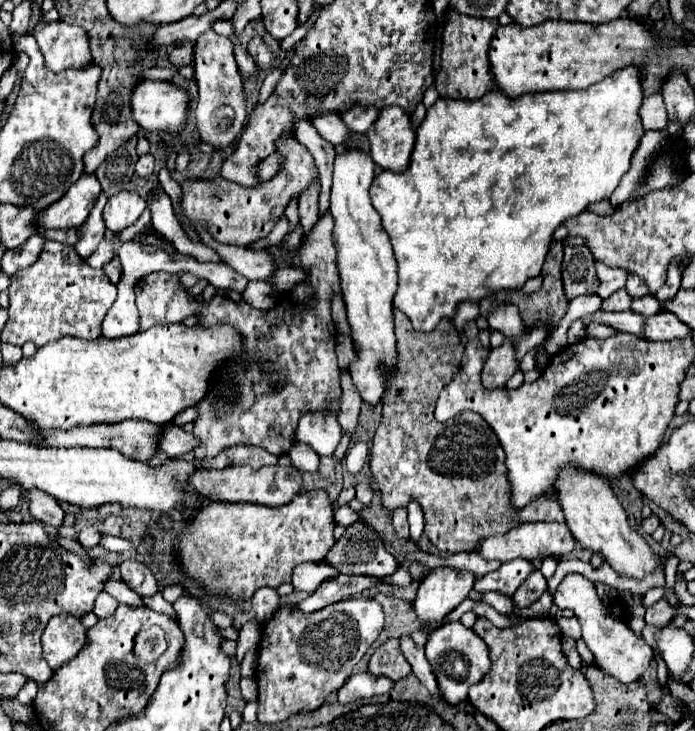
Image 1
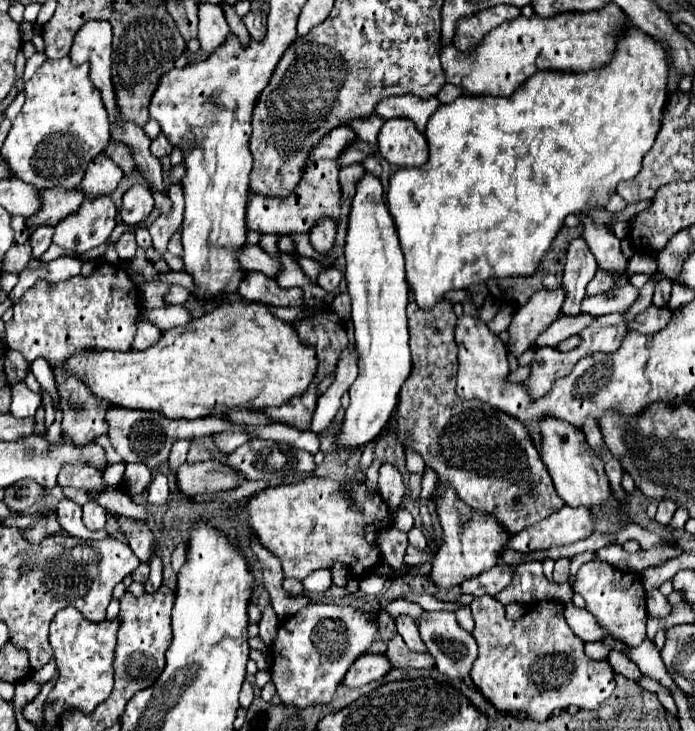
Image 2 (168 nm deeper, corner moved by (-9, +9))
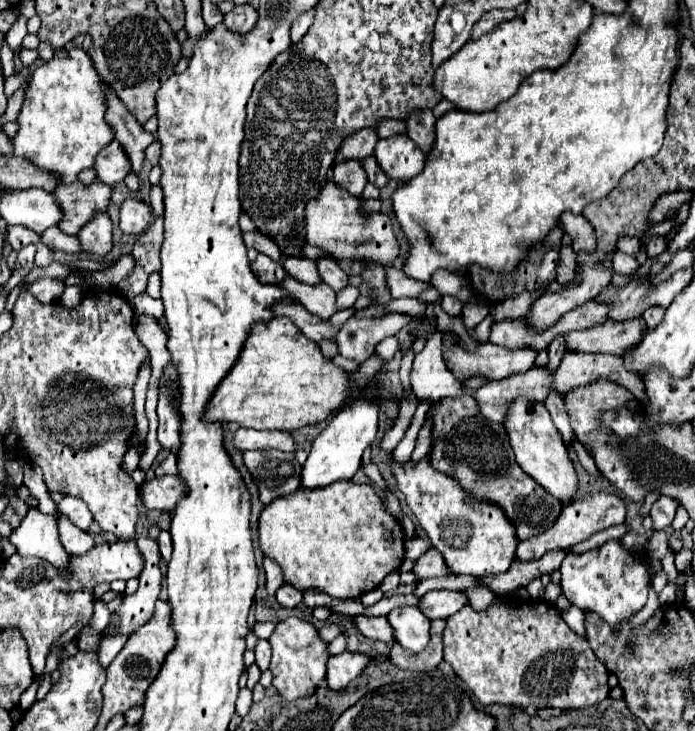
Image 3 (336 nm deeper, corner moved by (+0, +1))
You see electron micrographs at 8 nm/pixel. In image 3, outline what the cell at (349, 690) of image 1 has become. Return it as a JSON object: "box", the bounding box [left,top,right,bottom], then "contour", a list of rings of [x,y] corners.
{"box":[326,651,368,691],"contour":[[[344,651],[326,661],[326,683],[332,691],[346,687],[352,679],[356,679],[368,663],[368,655]]]}

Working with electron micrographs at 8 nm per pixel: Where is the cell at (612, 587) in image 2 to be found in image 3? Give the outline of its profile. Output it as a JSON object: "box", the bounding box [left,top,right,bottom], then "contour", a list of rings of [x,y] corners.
{"box":[558,541,650,627],"contour":[[[608,541],[588,553],[568,553],[558,571],[562,573],[560,587],[566,599],[578,609],[602,615],[602,619],[606,619],[612,627],[618,627],[622,619],[630,617],[634,611],[640,611],[646,605],[650,589],[646,555],[628,551],[620,541]]]}

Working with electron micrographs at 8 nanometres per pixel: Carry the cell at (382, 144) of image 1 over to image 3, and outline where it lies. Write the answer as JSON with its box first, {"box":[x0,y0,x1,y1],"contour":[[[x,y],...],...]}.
{"box":[374,135,426,181],"contour":[[[392,135],[388,139],[380,139],[374,157],[386,175],[396,181],[410,181],[424,169],[426,161],[426,155],[408,135]]]}

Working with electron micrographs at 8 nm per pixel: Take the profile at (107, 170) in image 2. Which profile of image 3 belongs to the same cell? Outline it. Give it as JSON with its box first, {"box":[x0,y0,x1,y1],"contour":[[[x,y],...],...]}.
{"box":[94,139,132,185],"contour":[[[116,139],[98,153],[94,167],[96,167],[98,179],[106,185],[116,185],[132,171],[130,159]]]}

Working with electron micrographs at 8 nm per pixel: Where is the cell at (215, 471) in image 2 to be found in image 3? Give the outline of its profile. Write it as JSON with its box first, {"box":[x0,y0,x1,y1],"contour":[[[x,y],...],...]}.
{"box":[140,475,186,511],"contour":[[[162,475],[140,485],[142,505],[146,509],[160,509],[172,511],[176,501],[186,493],[186,485],[176,475]]]}

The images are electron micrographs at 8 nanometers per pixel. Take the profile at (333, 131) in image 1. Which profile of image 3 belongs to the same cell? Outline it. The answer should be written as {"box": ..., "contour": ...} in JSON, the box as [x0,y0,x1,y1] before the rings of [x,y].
{"box":[378,119,406,137],"contour":[[[386,119],[386,121],[382,121],[380,125],[378,125],[378,135],[380,137],[392,137],[392,135],[396,135],[396,133],[406,133],[406,125],[404,125],[404,121],[396,121],[396,119]]]}

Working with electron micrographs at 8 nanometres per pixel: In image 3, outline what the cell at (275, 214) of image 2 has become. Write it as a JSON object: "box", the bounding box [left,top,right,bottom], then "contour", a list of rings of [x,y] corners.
{"box":[306,179,400,267],"contour":[[[328,179],[320,191],[320,197],[306,205],[306,241],[324,251],[330,251],[338,259],[352,259],[362,263],[372,261],[382,263],[384,267],[392,265],[400,255],[400,245],[392,231],[392,221],[384,213],[362,215],[360,207],[360,197],[350,195],[346,189]]]}

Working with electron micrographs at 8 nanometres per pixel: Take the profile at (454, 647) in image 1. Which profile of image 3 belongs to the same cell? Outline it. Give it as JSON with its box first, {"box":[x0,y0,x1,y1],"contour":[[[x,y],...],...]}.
{"box":[388,607,430,651],"contour":[[[396,607],[388,615],[388,623],[394,629],[394,641],[410,651],[422,651],[430,641],[430,619],[426,619],[418,607]]]}

